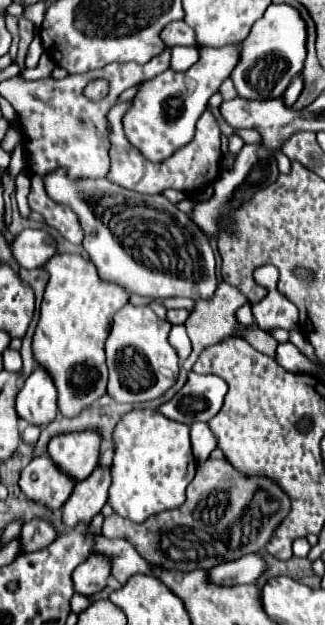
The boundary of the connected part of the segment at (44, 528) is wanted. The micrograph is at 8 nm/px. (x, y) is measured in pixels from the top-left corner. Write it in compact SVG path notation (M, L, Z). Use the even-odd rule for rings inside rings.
M34 518L30 522L24 524L22 528L22 548L24 552L34 552L34 550L42 550L48 544L52 544L56 540L58 532L56 526L46 520L46 518Z

